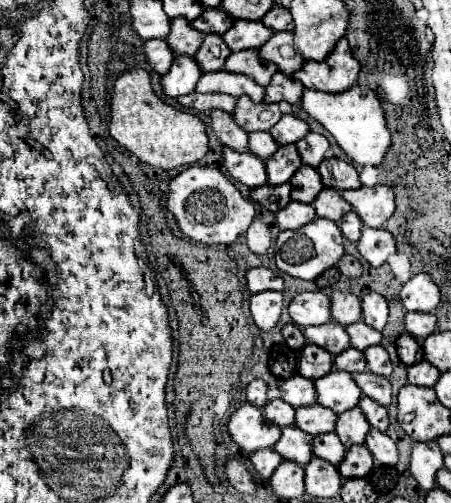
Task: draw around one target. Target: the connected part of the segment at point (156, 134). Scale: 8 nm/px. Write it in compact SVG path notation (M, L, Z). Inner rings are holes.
M143 68L127 70L115 80L111 94L109 134L141 162L161 170L189 166L201 160L209 150L205 124L195 114L159 100L151 88L151 76Z

